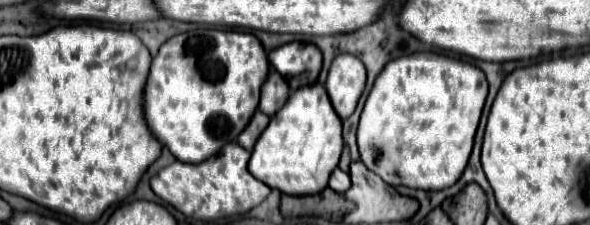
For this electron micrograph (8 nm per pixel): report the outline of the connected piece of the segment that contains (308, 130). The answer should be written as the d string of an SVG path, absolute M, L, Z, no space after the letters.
M313 83L289 95L287 103L271 117L267 129L257 139L249 173L287 195L315 195L327 187L327 177L337 167L343 149L341 119L335 113L323 85Z

